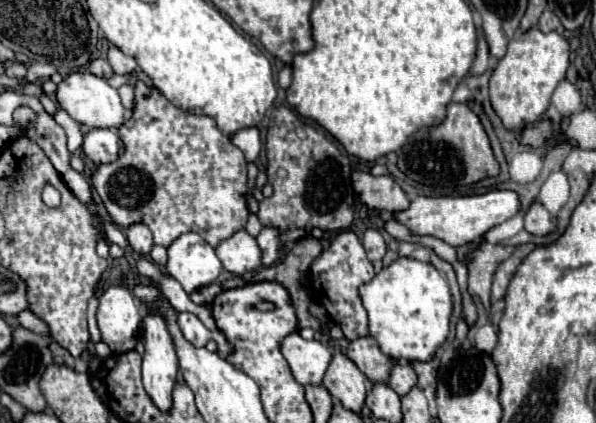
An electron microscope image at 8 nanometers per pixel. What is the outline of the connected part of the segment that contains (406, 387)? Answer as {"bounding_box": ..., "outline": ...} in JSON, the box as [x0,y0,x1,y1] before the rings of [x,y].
{"bounding_box":[388,361,416,397],"outline":[[[396,361],[392,371],[390,371],[390,377],[388,377],[388,385],[402,397],[406,395],[414,385],[416,385],[416,373],[414,369],[410,367],[408,361]]]}

